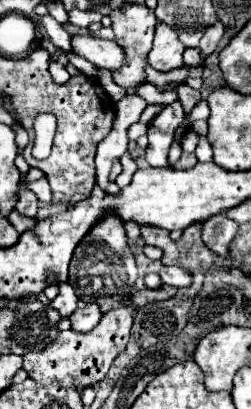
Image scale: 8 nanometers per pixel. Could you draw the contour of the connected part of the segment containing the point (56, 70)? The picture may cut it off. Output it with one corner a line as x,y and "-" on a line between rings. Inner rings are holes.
50,62
50,74
52,74
52,78
58,82
58,84
62,84
62,82
66,82
68,78
70,78
70,74
66,72
66,68
60,64
60,62

